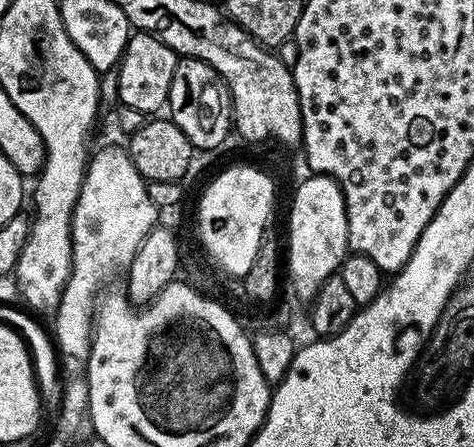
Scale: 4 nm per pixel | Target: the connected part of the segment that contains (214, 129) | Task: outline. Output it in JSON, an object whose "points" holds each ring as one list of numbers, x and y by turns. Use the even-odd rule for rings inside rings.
{"points":[[179,57,172,76,168,117,178,125,180,132,184,132,184,136,188,136,191,146,199,151,216,149,232,134,234,107,230,93,224,80,204,60]]}

